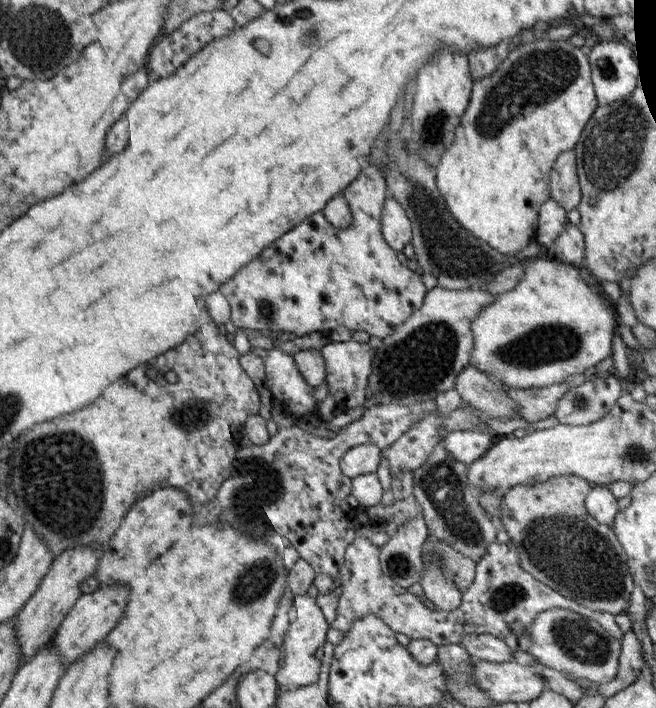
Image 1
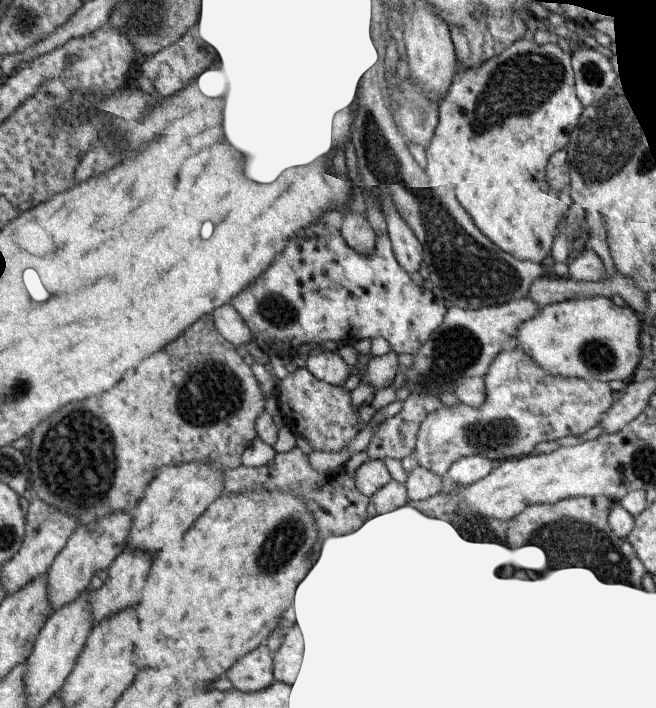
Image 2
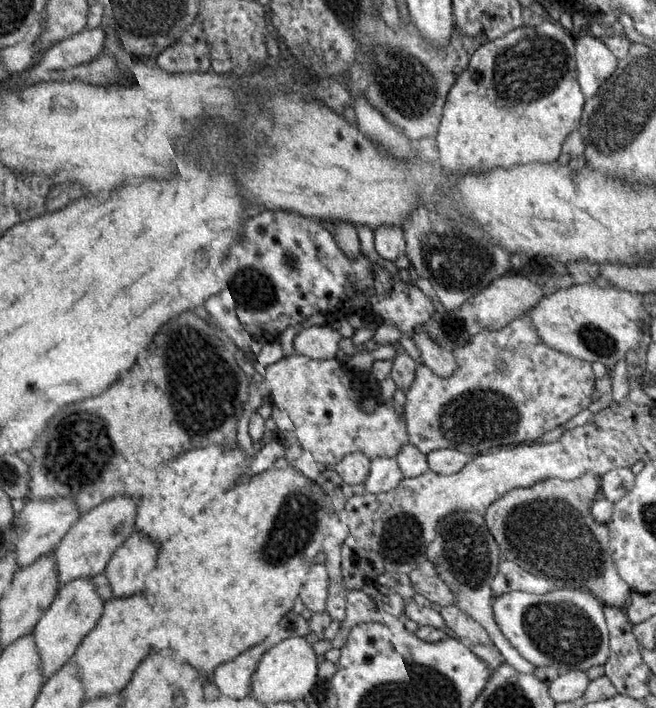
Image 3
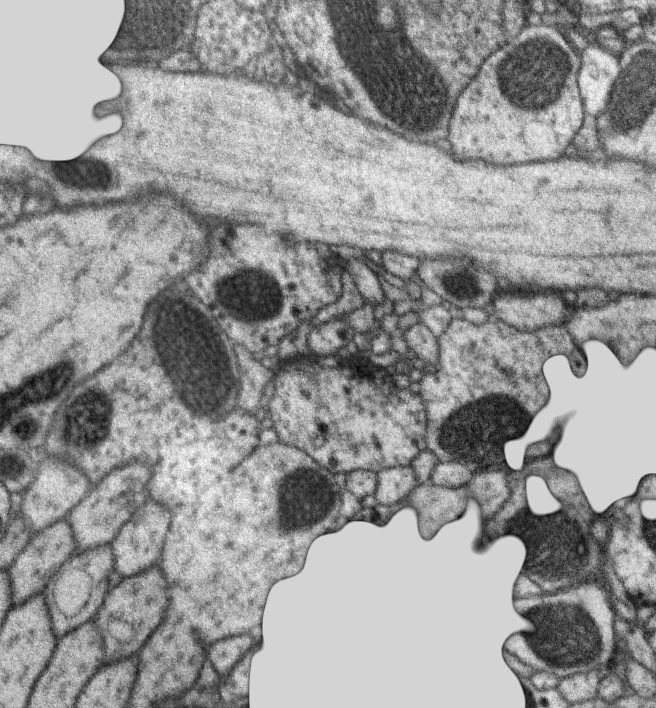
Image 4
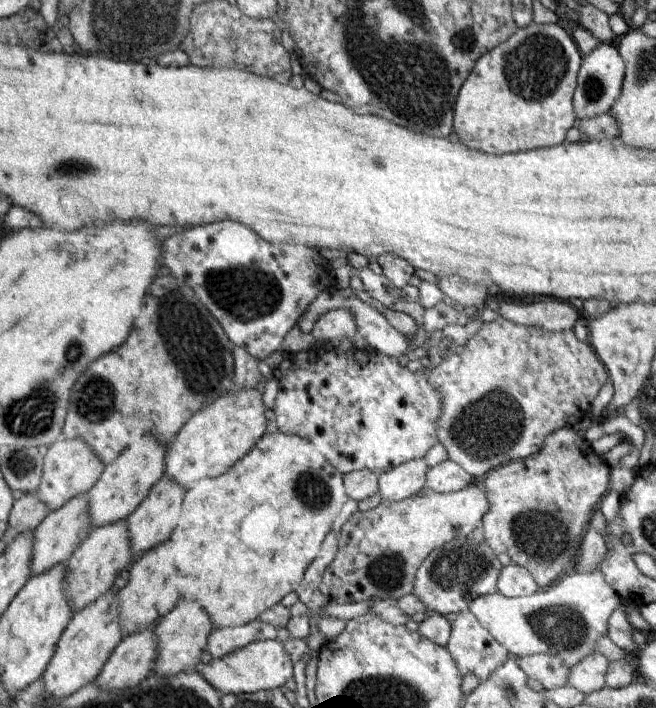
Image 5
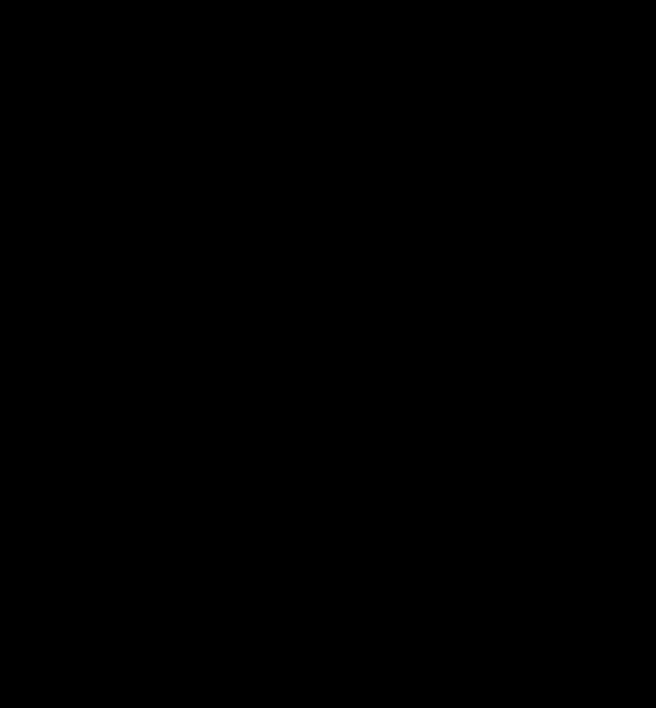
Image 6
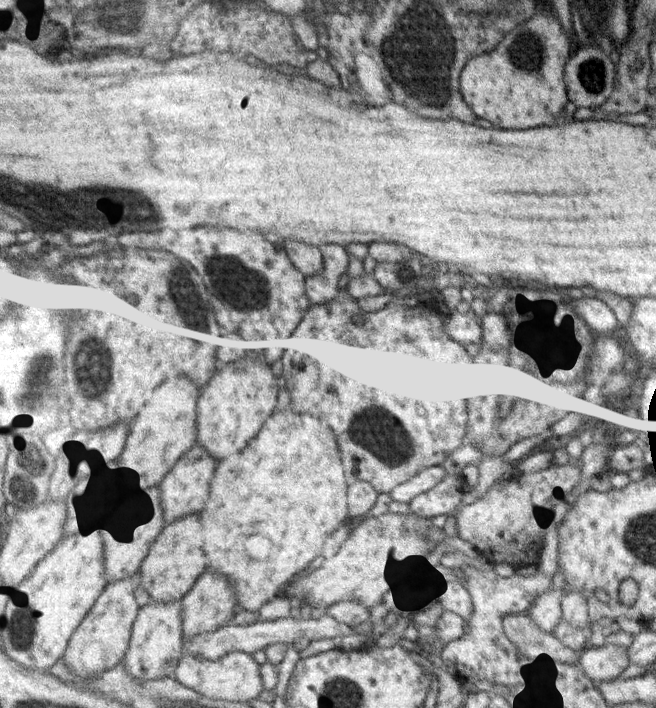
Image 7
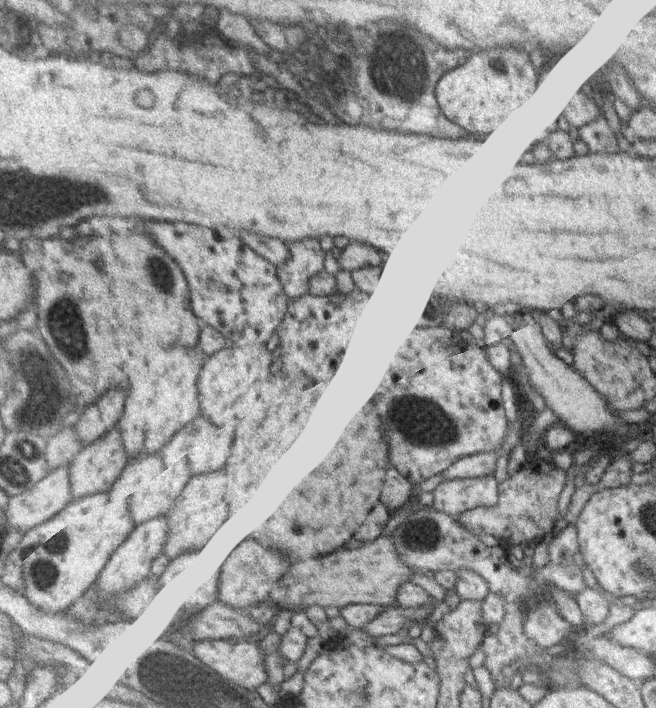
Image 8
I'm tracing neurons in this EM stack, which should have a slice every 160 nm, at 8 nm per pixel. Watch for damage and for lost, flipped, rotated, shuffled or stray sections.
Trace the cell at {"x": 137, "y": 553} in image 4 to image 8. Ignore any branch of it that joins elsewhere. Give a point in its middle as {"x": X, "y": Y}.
{"x": 208, "y": 446}

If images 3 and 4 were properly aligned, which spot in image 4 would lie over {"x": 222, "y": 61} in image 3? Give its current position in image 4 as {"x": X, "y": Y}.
{"x": 227, "y": 72}

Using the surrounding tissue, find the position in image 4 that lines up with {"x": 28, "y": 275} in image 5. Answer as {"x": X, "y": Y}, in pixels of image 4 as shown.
{"x": 28, "y": 275}

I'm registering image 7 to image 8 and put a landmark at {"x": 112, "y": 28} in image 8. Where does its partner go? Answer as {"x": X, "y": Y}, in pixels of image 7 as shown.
{"x": 146, "y": 27}

